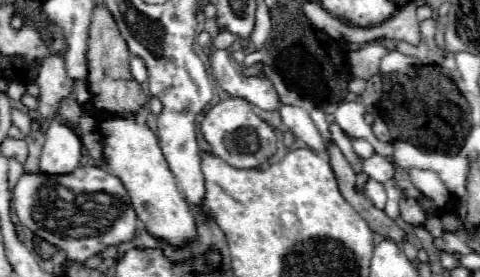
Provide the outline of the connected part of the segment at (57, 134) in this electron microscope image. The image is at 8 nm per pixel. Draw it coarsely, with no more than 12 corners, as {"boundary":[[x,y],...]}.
{"boundary":[[59,114],[47,120],[39,170],[67,174],[79,166],[81,140]]}

